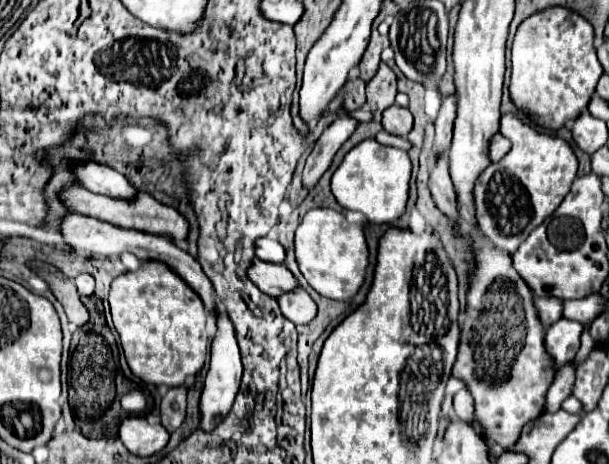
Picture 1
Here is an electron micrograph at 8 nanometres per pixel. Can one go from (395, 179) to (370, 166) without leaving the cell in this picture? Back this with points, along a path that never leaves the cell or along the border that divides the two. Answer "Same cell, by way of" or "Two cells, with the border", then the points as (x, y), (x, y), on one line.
Same cell, by way of (382, 173)

